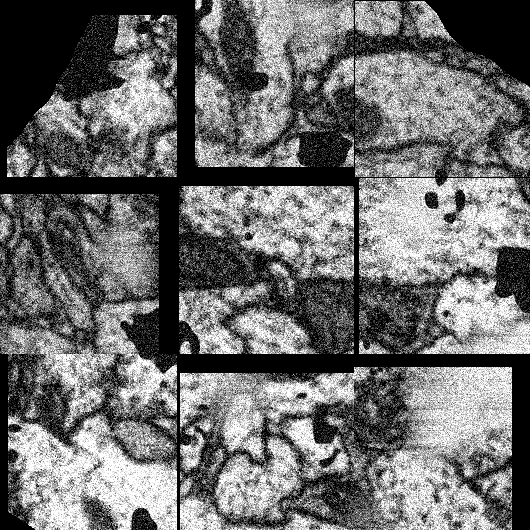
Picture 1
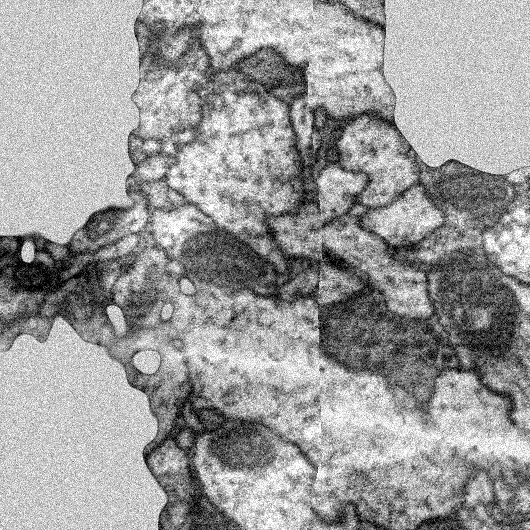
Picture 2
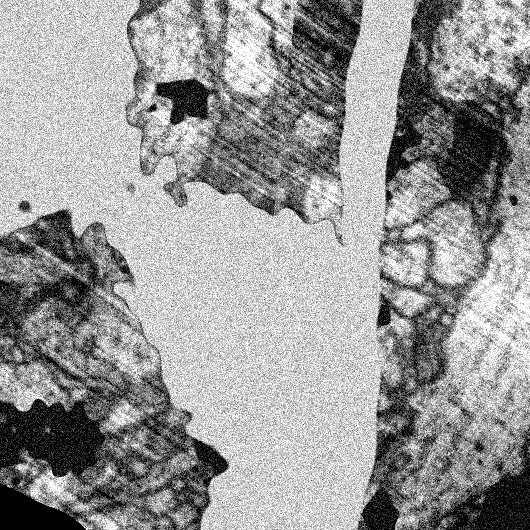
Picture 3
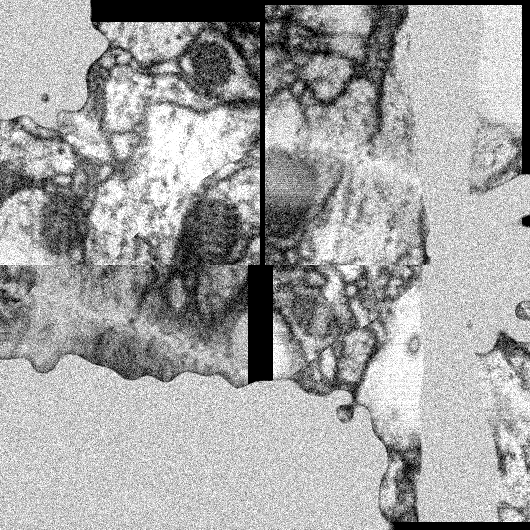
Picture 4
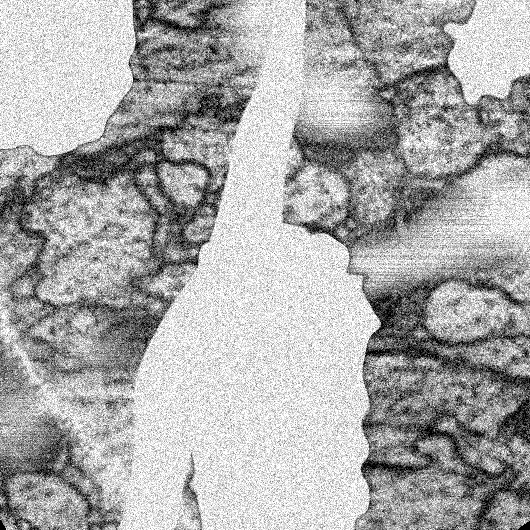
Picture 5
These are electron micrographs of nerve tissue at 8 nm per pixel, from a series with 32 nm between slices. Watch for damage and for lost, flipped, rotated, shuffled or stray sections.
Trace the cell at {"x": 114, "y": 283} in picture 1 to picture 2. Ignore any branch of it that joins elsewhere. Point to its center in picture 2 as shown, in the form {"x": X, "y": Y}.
{"x": 159, "y": 195}

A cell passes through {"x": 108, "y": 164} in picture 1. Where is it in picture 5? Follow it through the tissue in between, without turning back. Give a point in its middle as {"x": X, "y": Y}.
{"x": 58, "y": 512}

